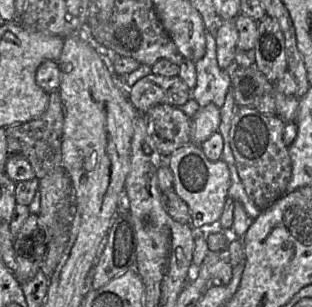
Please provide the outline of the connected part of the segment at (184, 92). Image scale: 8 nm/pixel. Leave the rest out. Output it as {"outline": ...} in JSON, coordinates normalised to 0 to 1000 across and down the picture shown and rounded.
{"outline":[[[481,238],[407,290],[407,313],[442,365],[465,371],[506,339],[590,342],[612,319],[612,290],[574,244],[529,251]]]}

